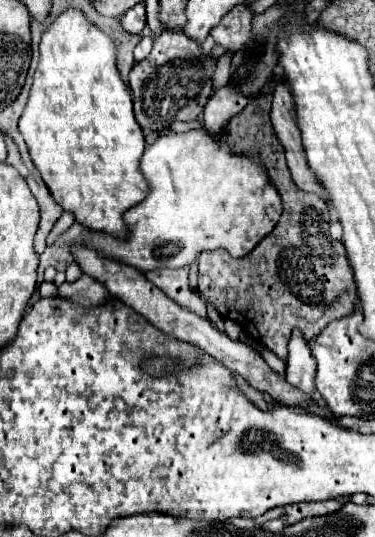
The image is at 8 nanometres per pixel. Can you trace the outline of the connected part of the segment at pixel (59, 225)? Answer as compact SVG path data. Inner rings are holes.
M64 212L64 214L60 216L60 220L54 224L54 228L50 230L50 234L48 234L48 246L52 246L54 240L56 240L60 234L64 234L72 224L74 224L72 214L70 214L70 212Z

